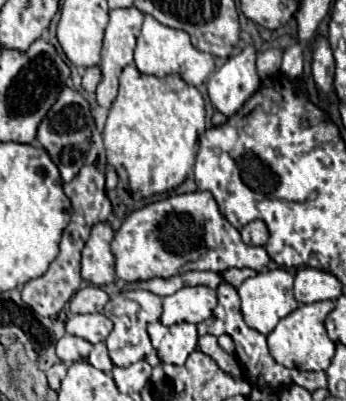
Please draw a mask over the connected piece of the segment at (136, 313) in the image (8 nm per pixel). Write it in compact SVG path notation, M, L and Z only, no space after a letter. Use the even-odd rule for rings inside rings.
M127 290L127 292L119 292L115 298L109 300L109 304L105 304L105 310L103 314L115 324L111 334L107 336L105 344L107 344L107 350L109 350L109 358L115 366L129 366L137 360L143 360L147 358L153 350L151 346L151 340L149 340L149 334L147 334L147 324L149 322L155 322L159 320L161 316L161 298L153 292L147 292L147 290Z

